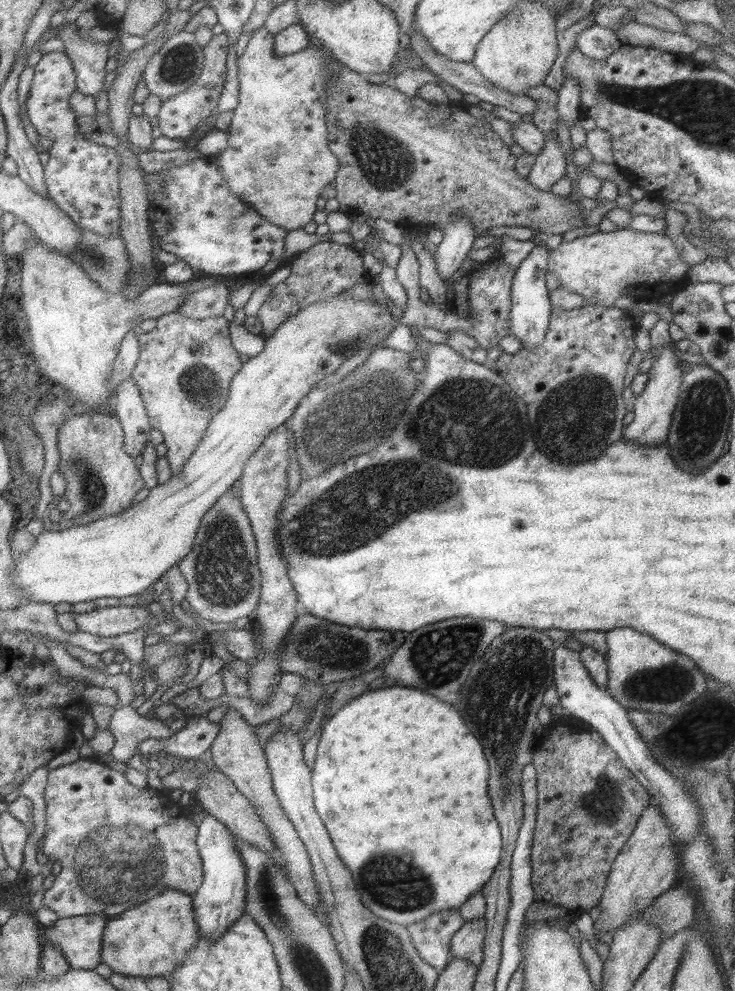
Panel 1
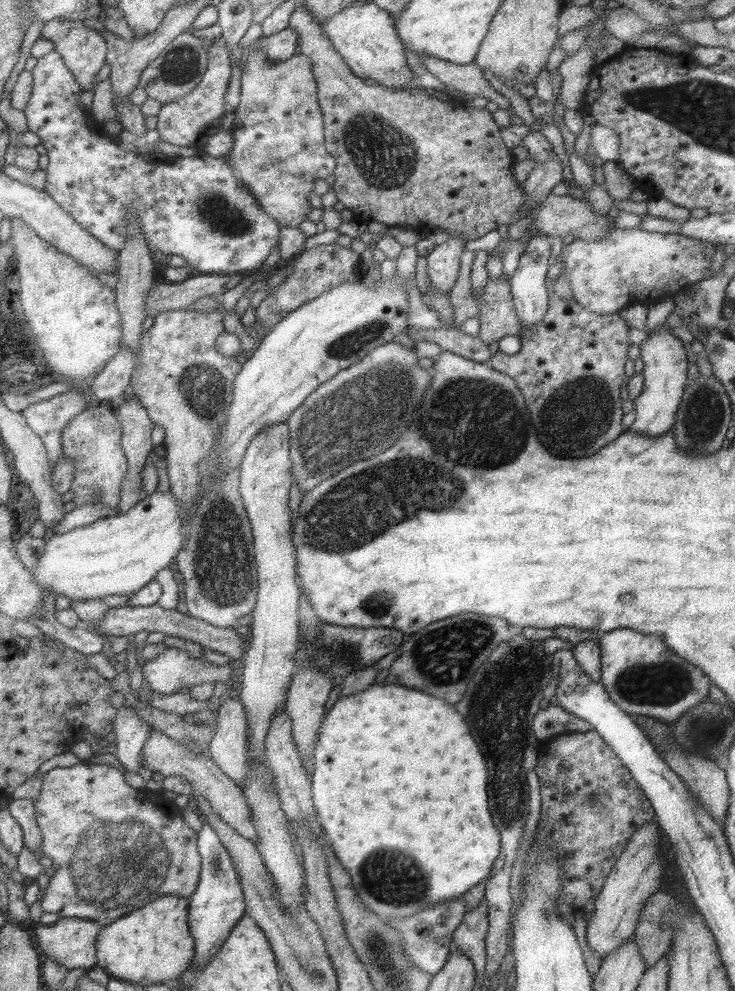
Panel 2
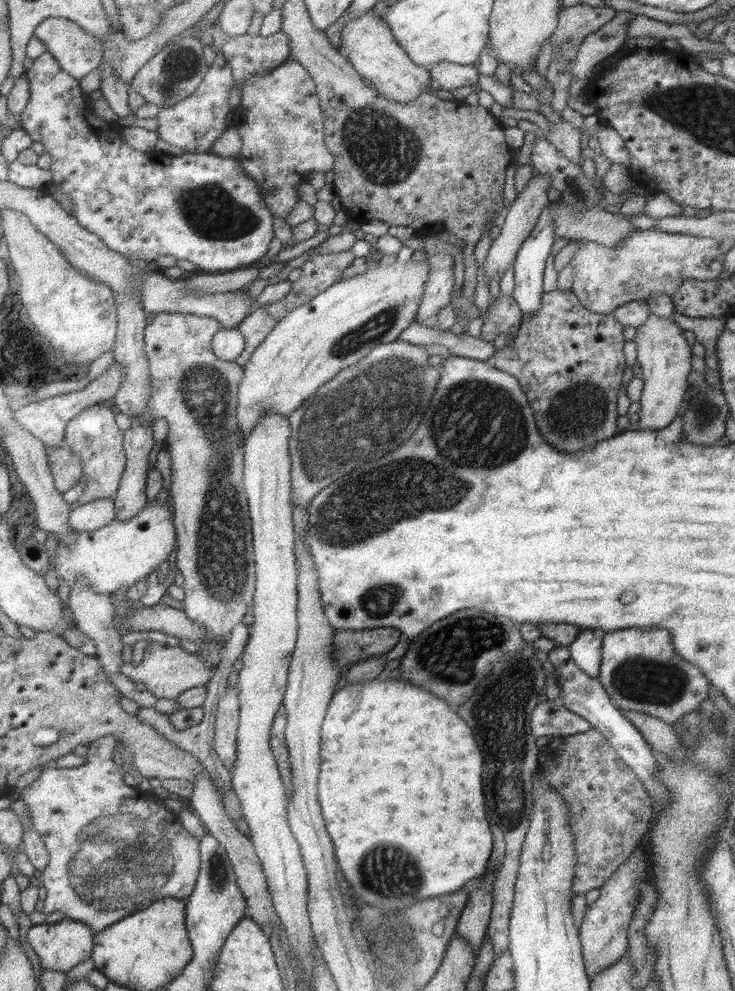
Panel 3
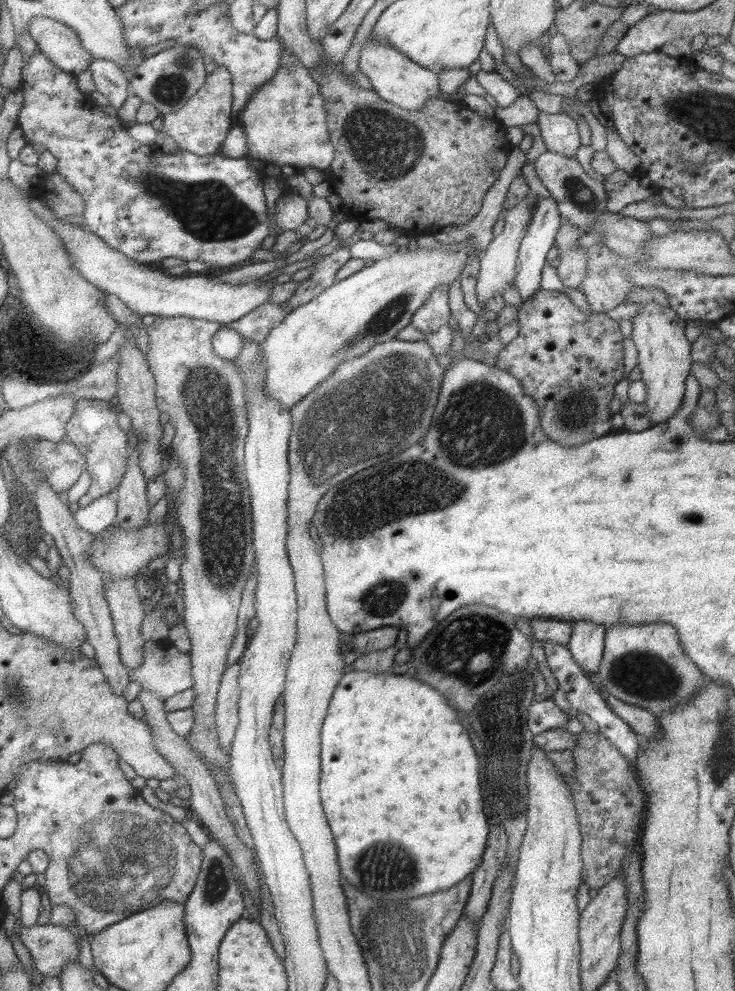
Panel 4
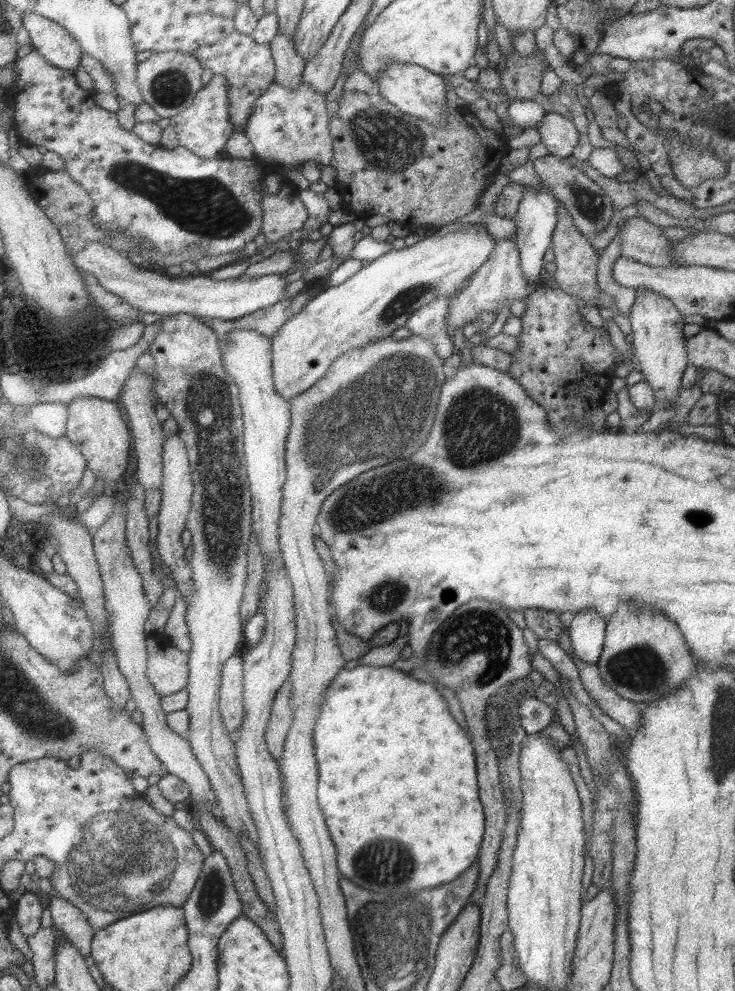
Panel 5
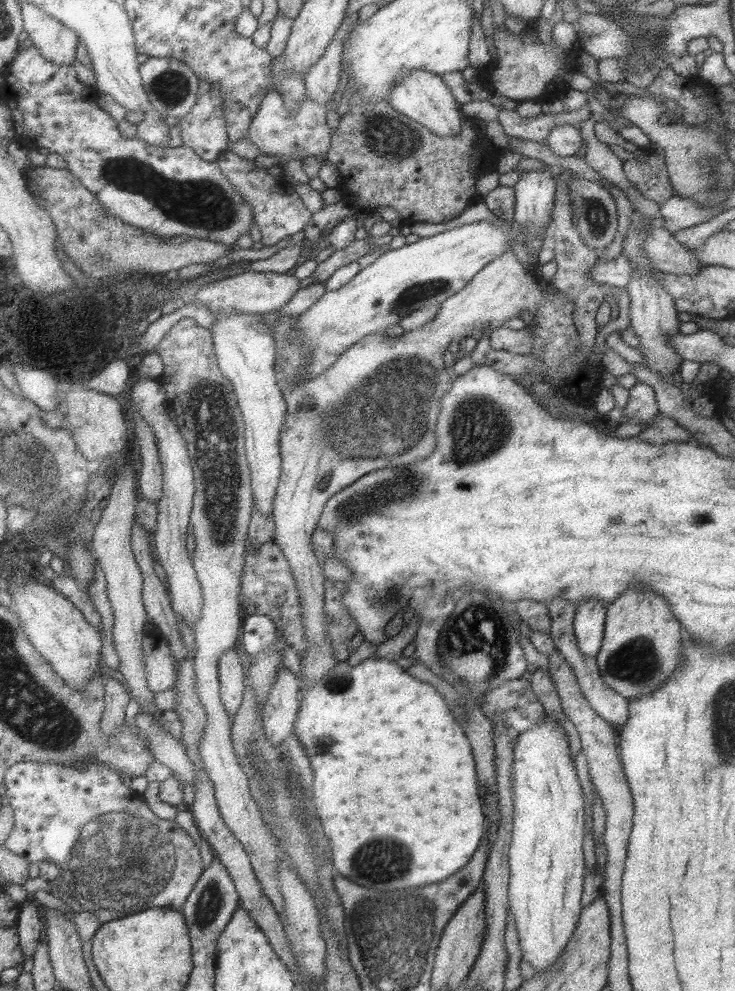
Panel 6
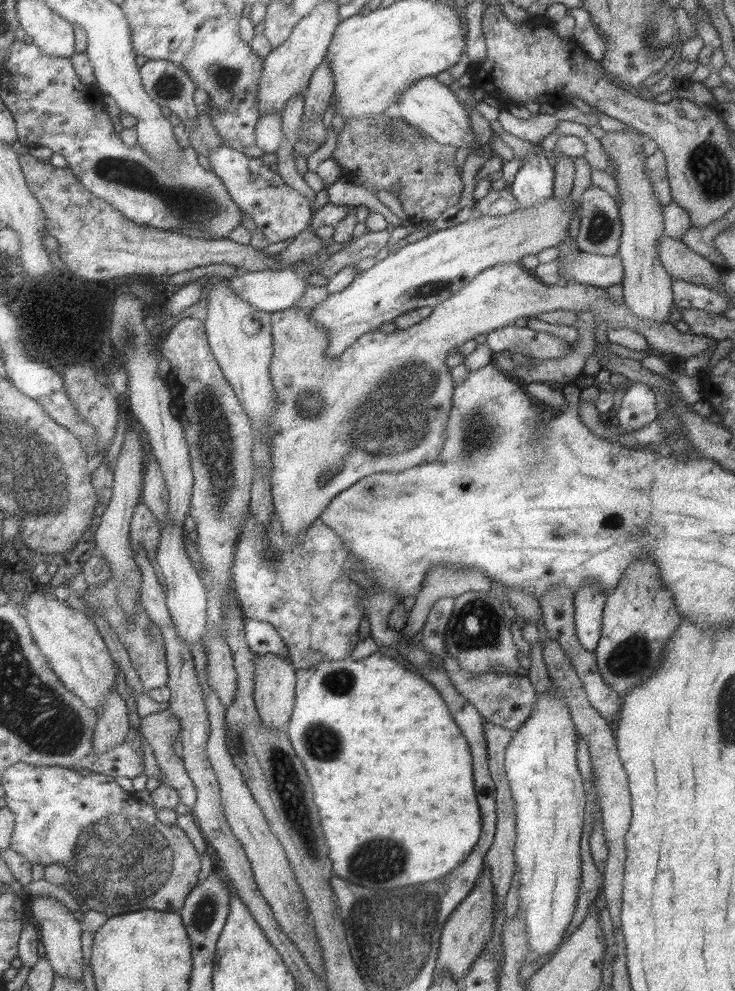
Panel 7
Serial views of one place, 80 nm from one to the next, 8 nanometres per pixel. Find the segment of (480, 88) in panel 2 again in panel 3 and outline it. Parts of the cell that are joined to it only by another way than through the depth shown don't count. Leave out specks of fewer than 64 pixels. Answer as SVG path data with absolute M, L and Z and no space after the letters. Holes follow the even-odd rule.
M438 62L429 70L436 88L449 91L461 87L477 86L478 71L471 64L460 65Z

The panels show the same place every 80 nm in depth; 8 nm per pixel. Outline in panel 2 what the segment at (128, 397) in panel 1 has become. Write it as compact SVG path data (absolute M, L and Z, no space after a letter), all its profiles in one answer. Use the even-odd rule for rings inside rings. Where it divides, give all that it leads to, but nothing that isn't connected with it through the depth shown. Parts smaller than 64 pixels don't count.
M133 393L128 400L123 400L123 403L120 403L114 411L121 425L121 447L126 458L126 475L120 482L120 499L116 506L117 514L121 515L129 512L140 501L139 490L142 489L142 470L147 461L147 454L154 448L150 440L151 430L154 425L148 417L145 408L143 408L143 405Z

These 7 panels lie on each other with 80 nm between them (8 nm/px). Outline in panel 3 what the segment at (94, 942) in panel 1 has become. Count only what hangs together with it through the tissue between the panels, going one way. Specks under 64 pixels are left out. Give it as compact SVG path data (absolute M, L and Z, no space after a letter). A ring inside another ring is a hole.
M64 917L63 920L55 924L44 922L42 924L31 925L25 934L25 940L27 940L29 946L37 955L41 968L67 972L79 961L90 956L92 936L94 934L95 932L91 932L88 926L76 922L74 919Z

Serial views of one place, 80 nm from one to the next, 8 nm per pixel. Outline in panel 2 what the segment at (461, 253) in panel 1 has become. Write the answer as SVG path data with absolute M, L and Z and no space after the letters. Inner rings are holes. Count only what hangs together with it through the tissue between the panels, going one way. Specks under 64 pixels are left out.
M449 233L449 239L435 245L434 249L426 255L428 281L437 293L447 295L451 285L455 283L460 267L459 255L466 241L460 236L455 236L454 233Z

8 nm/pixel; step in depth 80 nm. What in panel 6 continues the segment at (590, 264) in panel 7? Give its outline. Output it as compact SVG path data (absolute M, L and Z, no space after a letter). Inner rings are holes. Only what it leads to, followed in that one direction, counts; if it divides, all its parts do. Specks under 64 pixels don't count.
M621 253L610 260L602 259L599 256L595 264L589 269L588 276L599 286L609 285L624 289L631 273L635 273L632 270L632 264Z

